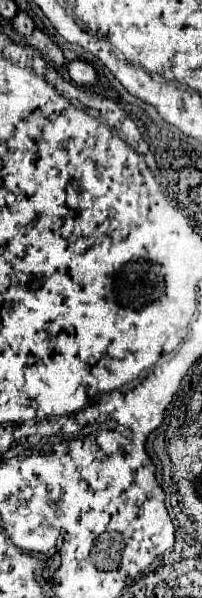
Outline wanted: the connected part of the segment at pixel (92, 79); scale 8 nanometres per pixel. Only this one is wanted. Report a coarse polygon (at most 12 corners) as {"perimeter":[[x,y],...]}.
{"perimeter":[[72,61],[68,65],[72,81],[92,87],[98,81],[90,63]]}

